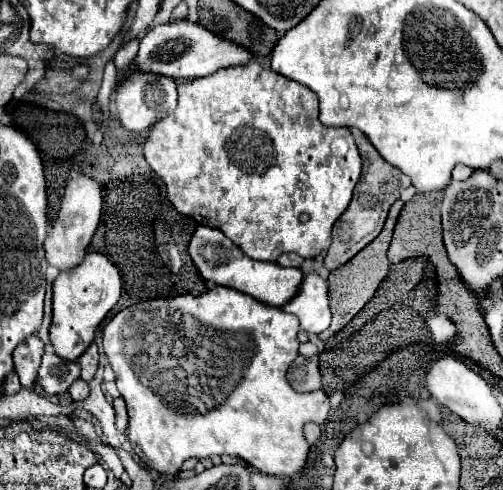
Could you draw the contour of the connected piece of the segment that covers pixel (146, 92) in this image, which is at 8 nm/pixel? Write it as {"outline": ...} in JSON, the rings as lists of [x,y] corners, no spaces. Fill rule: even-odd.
{"outline":[[[130,41],[124,47],[118,49],[114,55],[114,65],[118,71],[118,87],[116,87],[116,109],[118,109],[118,119],[128,131],[144,131],[152,127],[158,119],[166,117],[168,113],[174,111],[176,107],[176,83],[172,77],[164,75],[152,75],[146,71],[134,71],[134,61],[138,53],[138,41]]]}

